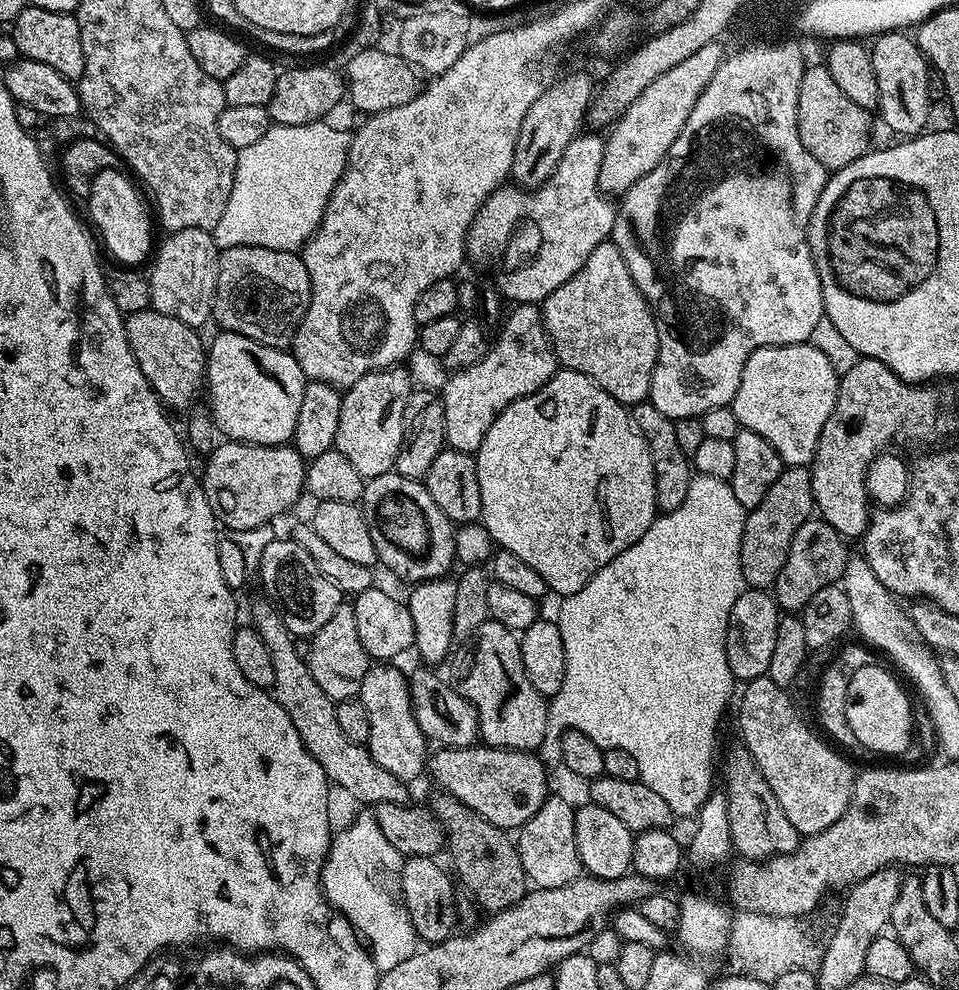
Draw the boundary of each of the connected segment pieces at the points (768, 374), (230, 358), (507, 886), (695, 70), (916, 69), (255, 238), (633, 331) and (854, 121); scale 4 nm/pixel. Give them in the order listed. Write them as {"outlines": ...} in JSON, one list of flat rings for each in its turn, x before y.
{"outlines":[[[811,342,755,348,748,356,731,407,741,428,762,434,788,466,811,465,822,426,834,410,840,376]],[[223,330,217,331,217,336,213,338,212,344,207,345,206,351,208,353,208,370,206,373,206,396,212,399,210,401,210,409,212,417,218,427,224,431,225,437,228,440,238,440,242,444,286,444,289,443,296,429,298,422,298,406,302,406,302,394,304,393,304,386,306,377,302,366,298,366,295,356,291,351,285,350,283,347,272,348,268,344,263,344,257,340,246,338,242,334,234,334,233,332,225,332]],[[442,790,437,793,428,801,428,806,445,830,448,854,452,856,452,868,457,872,457,879,460,878,463,886,486,912,495,914,518,903,528,891,528,883,509,833,482,818,448,792]],[[713,42,702,46,700,50,694,50,694,54,690,54,690,58,685,58,670,70,666,70,666,74,654,78,654,82,650,82,650,86,646,86,646,90,642,90,642,94,638,94,638,98,634,98,634,102,630,102,630,106,620,115,620,119,611,125,604,141,602,170,598,170,601,192,612,198,623,197,624,192,630,190,630,186,634,186,634,182,638,182,638,178,650,174,650,170,654,170,654,166,658,166,658,162,662,162,666,150,670,150,670,146,674,146,674,138,678,138,678,134,682,134,682,126,686,126,686,118,690,118,690,110,694,110,702,90,706,90,710,78,714,78,718,66,726,58,726,51,724,52,722,45,723,43]],[[903,31,881,32,879,36,871,41,870,51,872,54,872,65,874,66,874,78,878,82,878,116,884,119,884,124,892,132,897,132,897,137,911,138,921,135,929,127,928,108,928,60,917,48,917,43,911,35]],[[329,122,286,126,273,124,254,142,236,153,236,173,234,190,230,190,230,202,218,218,218,226,210,229,216,247,223,250,234,246,262,246,270,250,299,253,308,243,317,226,322,222,328,199,332,197,334,186,342,178,348,161,349,133,335,128]],[[605,242,594,246,594,254,586,258,586,266,582,266,582,270,578,270,570,282,562,282,554,294,543,300,542,311,544,329,552,349,556,351,557,361,563,367,586,374,619,404,631,406,645,403,649,399,654,366,658,362,656,319,646,298,638,286,634,286,634,278,630,278,630,270,626,270,626,262,616,244]],[[816,64,805,67,802,86,798,90,798,134,802,138,802,146,822,162,822,166,829,170,835,170,842,166,850,166,858,158,862,158,864,153,869,151,872,140,872,116,873,113,867,108,858,106,858,102,850,102,846,94,842,94,842,89,830,78,830,70,823,64]]]}

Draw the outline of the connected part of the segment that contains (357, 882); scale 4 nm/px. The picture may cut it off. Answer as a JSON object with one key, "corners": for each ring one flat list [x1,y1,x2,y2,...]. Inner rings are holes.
{"corners":[[364,810,357,820,352,820,341,832,333,835,328,846,328,857,324,859,324,867,320,870,320,884,324,888,324,896,328,903,344,916,357,933,363,938,372,960,379,971,385,972,395,968,418,950,418,937,412,919,408,917,408,910,398,899,397,893,388,889,388,875,399,873,402,857,390,841,378,830,378,822,371,811]]}

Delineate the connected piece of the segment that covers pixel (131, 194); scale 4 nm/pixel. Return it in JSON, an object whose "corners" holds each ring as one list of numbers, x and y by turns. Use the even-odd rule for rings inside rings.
{"corners":[[111,168,110,170,102,170,101,172,99,172,99,173,96,175,96,177,94,178,94,182,92,183,92,189,90,190,90,194,89,194,88,197,86,198,86,204,88,204,88,212,89,212,89,214,92,215,92,220,93,220,93,221,91,220,91,223,94,225,94,228,95,228,95,224,94,224,94,223,96,223,96,228,97,228,97,229,95,228,95,231,98,233,98,236,99,236,99,232,98,232,98,231,100,231,100,236,101,236,101,237,99,236,99,239,102,241,102,244,103,244,103,240,102,240,102,239,104,239,104,244,105,244,106,247,108,247,108,252,109,252,109,254,112,255,114,259,116,259,115,263,116,263,117,265,120,265,120,266,140,266,140,263,142,263,144,259,146,259,145,261,147,261,147,260,149,259,149,257,151,257,151,256,153,255,153,252,154,252,154,240,153,240,153,244,152,244,152,224,153,224,153,228,154,228,154,220,153,220,153,217,152,217,152,220,151,220,150,217,148,217,148,208,147,208,146,205,144,205,144,200,143,200,143,198,140,197,141,189,140,189,139,187,137,187,137,185,136,185,135,183,133,183,134,185,132,185,131,182,128,181,127,178,124,177,122,173,123,173,123,171,121,171,120,168]]}

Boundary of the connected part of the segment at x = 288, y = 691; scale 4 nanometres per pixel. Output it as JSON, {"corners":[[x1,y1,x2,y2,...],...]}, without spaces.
{"corners":[[267,598,253,599,251,606,251,627,255,628,262,642,266,642,266,650,270,650,270,659,274,665,274,686,271,691,282,710,290,714,290,722,294,722,294,730,298,730,298,738,302,738,306,750,318,762,318,766,322,766,329,781,335,787,337,784,346,795,361,800,364,806,375,806,382,802,408,804,409,785,394,778,394,774,389,774,387,770,382,770,365,745,350,742,350,738,342,734,338,727,336,704,318,687,318,682,314,682,308,661,298,658,297,637,293,636,280,617,280,609]]}

